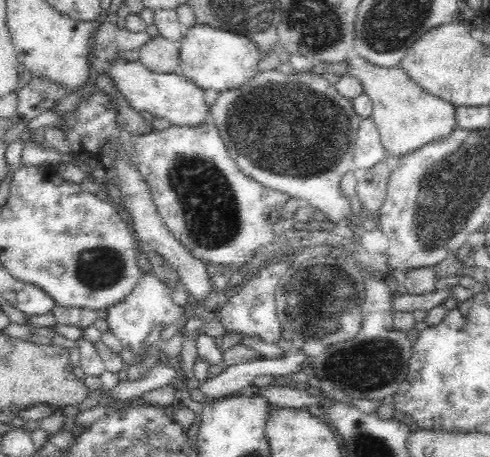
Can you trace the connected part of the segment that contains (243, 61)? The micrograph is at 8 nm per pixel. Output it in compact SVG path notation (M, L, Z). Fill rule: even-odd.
M196 23L186 29L179 43L182 75L202 90L222 92L249 83L258 72L260 57L260 48L249 37L207 24Z

